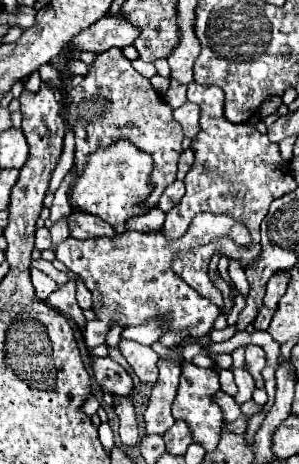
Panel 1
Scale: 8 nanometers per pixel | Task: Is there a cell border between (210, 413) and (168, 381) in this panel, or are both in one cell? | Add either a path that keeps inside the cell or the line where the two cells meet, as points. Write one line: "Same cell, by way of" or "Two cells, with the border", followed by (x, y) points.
Two cells, with the border (175, 421), (174, 416), (171, 412), (171, 408), (179, 387), (179, 378), (181, 375), (181, 362), (183, 360)

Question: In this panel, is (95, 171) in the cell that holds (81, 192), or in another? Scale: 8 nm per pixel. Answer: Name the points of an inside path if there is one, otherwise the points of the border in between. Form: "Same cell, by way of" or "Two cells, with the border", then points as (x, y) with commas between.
Same cell, by way of (86, 182)

